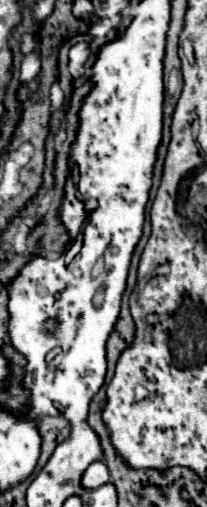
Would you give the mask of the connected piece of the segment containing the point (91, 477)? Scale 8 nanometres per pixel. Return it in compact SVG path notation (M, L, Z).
M95 461L89 465L89 469L83 473L83 479L81 479L81 485L83 487L89 487L89 489L95 489L95 487L101 487L109 481L109 471L105 467L103 461Z

